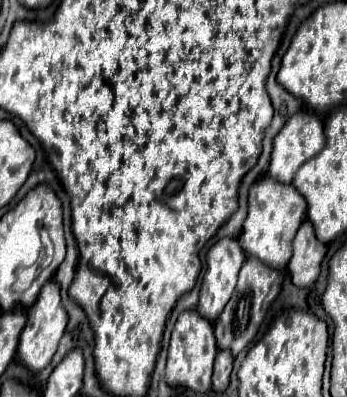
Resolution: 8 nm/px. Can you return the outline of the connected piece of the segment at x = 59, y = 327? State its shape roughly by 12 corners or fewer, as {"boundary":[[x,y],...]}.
{"boundary":[[52,278],[28,308],[18,360],[46,368],[66,330]]}

